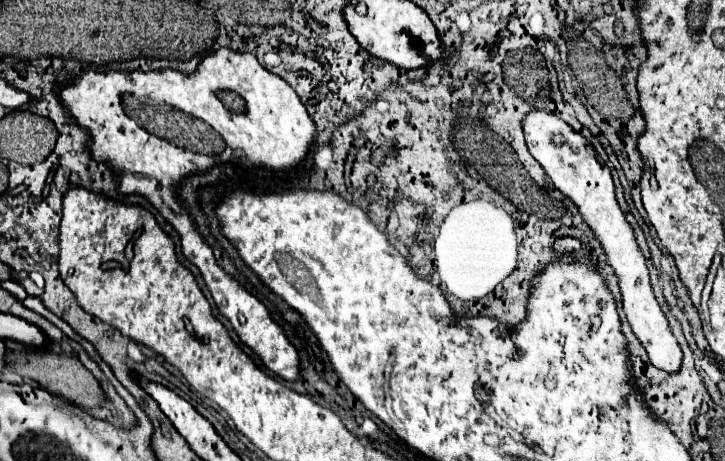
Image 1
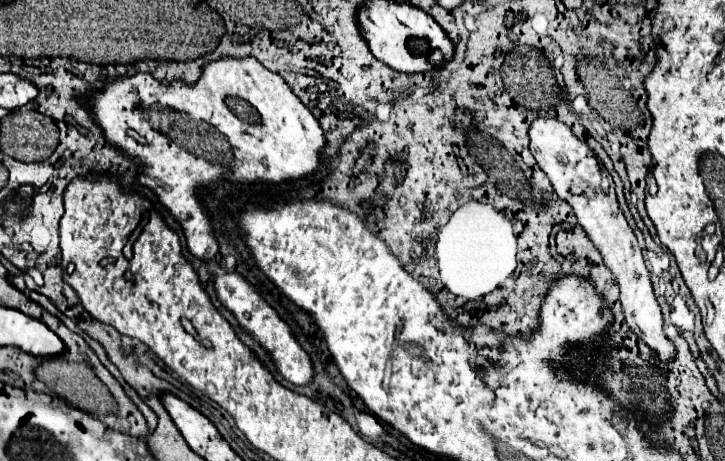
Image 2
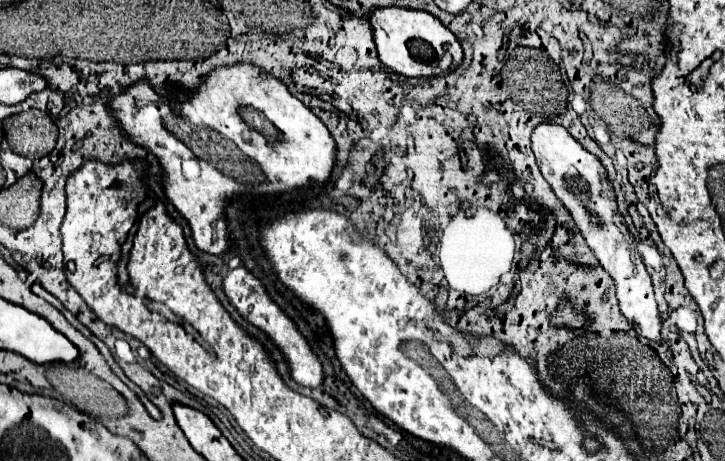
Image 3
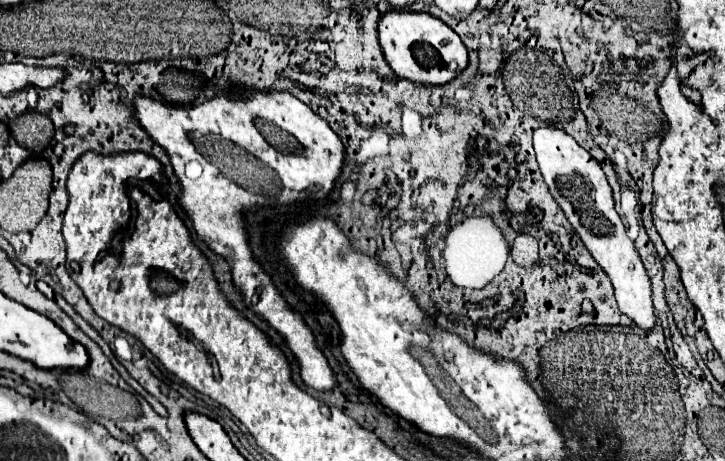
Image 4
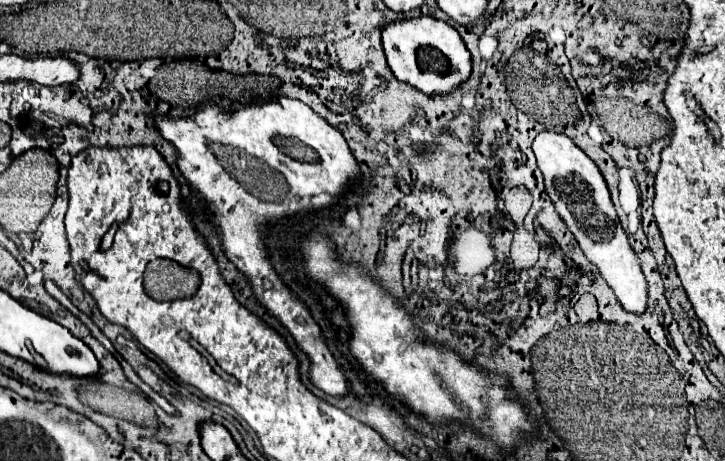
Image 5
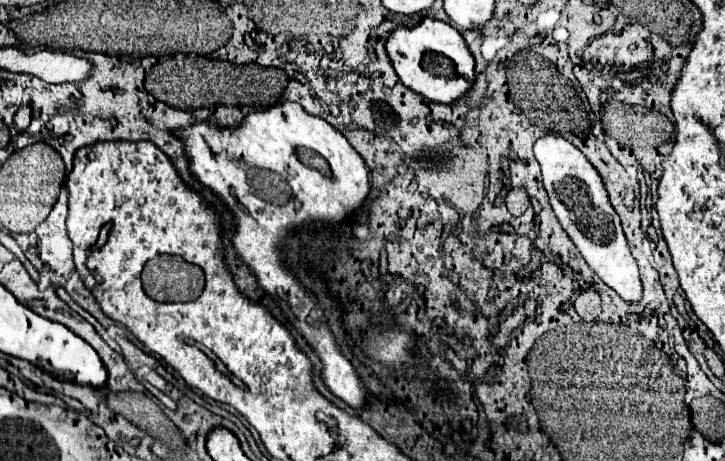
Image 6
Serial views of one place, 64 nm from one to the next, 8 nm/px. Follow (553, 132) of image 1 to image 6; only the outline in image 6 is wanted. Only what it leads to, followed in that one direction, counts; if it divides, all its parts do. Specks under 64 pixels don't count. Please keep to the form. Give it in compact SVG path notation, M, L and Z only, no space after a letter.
M556 134L540 136L534 144L536 160L542 168L544 188L548 192L554 214L562 228L568 232L588 266L628 304L638 304L642 296L642 282L638 264L630 254L626 236L620 226L620 218L608 200L608 192L598 170L592 162L566 138Z

